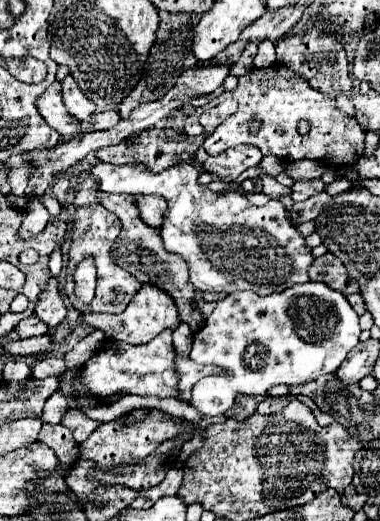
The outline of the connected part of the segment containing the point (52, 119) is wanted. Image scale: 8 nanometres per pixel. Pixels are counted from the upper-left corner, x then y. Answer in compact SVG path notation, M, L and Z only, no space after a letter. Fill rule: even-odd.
M58 80L46 88L44 96L36 102L36 106L48 126L54 128L64 140L76 136L76 126L80 126L80 122L76 118L70 118L70 114L66 112L66 106L62 102L62 86Z

